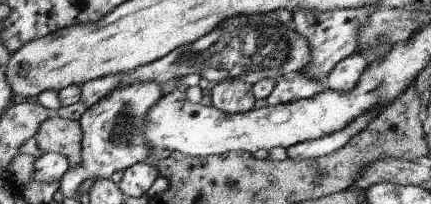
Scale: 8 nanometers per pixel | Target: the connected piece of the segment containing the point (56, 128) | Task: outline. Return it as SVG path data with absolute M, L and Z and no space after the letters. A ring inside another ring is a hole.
M50 114L48 119L40 123L33 137L37 147L42 149L43 153L66 155L68 169L80 163L81 129L79 122L60 119Z

